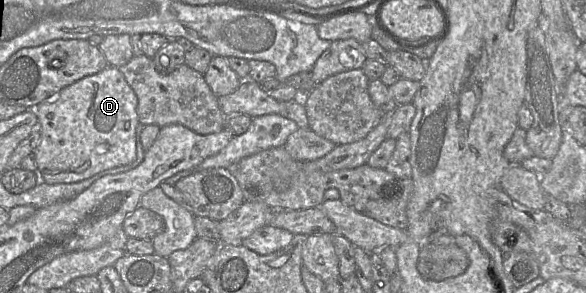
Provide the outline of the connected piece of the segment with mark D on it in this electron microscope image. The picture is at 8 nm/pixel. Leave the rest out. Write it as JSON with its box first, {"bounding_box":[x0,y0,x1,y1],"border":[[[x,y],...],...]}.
{"bounding_box":[34,65,138,184],"border":[[[108,65],[35,107],[41,139],[34,149],[37,172],[47,184],[75,183],[136,159],[138,99],[119,68]]]}

